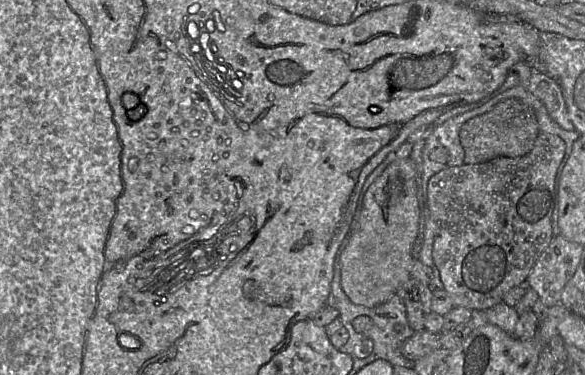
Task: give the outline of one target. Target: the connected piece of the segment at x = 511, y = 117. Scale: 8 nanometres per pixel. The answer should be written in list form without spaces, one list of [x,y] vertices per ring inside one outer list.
[[[505,99],[461,126],[459,139],[465,152],[464,164],[483,163],[496,157],[523,156],[532,149],[539,134],[534,110],[522,100]]]

